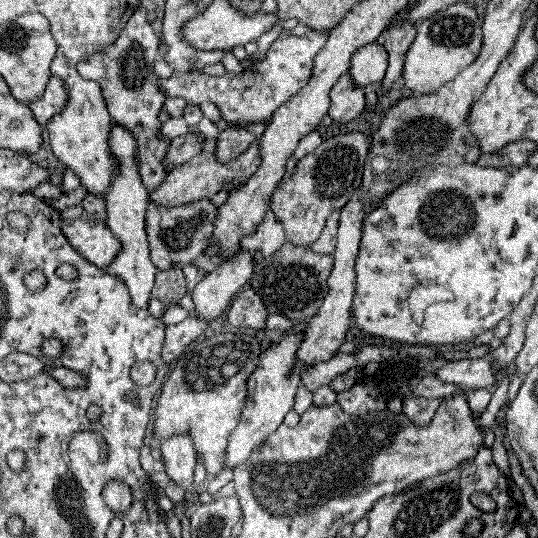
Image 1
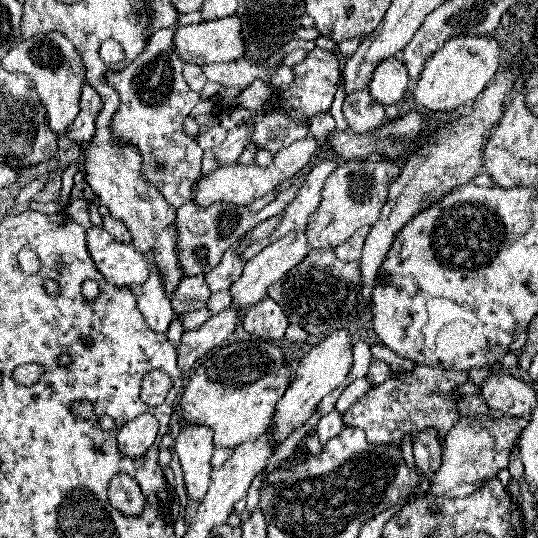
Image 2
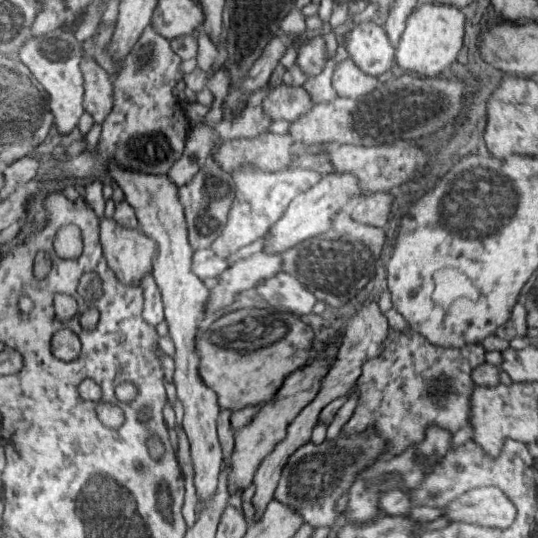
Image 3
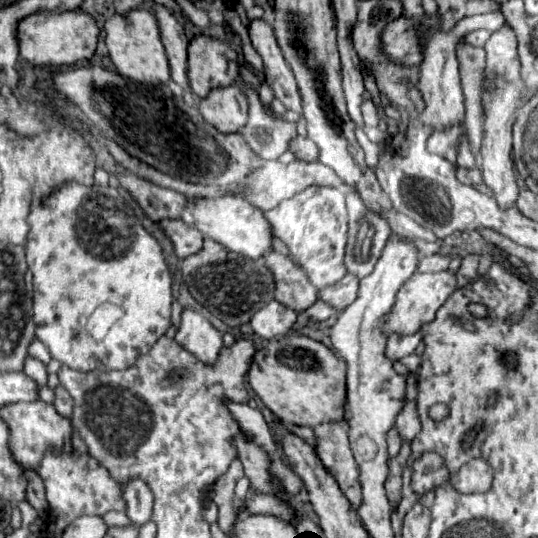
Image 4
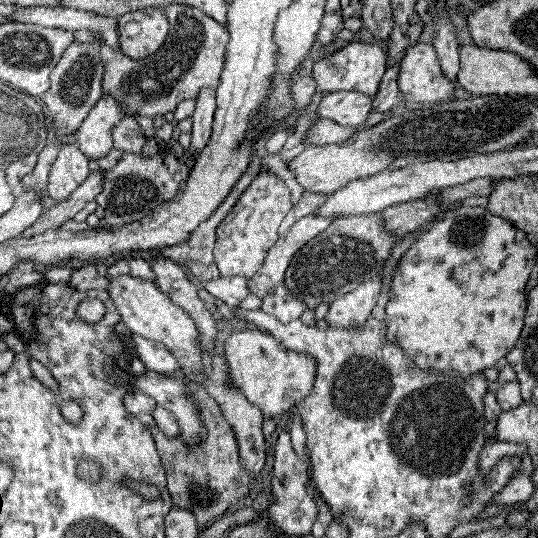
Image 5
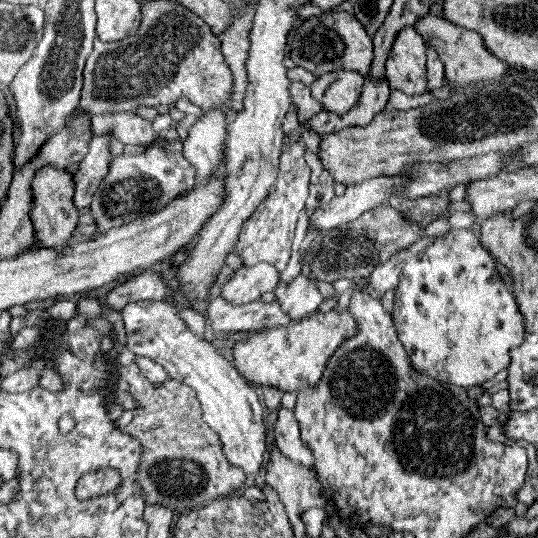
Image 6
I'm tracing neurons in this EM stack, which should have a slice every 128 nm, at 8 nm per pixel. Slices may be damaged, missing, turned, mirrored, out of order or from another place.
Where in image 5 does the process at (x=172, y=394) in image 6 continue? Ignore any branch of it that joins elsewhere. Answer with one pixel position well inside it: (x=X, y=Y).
(x=208, y=480)

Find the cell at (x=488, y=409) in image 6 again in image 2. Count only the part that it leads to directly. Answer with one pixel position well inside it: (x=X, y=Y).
(x=467, y=406)

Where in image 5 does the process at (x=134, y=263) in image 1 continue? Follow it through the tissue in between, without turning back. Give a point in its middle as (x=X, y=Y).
(x=154, y=353)

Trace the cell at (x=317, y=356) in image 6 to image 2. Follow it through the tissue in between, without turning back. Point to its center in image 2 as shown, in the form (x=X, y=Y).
(x=236, y=392)

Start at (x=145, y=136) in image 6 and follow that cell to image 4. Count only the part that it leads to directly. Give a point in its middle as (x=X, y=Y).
(x=446, y=144)

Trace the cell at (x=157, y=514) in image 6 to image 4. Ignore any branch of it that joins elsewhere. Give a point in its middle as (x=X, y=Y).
(x=375, y=395)

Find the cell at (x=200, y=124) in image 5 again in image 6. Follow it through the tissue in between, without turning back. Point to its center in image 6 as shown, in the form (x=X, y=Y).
(x=203, y=148)

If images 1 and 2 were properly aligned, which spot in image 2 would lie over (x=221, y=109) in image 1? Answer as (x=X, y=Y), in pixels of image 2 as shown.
(x=244, y=122)

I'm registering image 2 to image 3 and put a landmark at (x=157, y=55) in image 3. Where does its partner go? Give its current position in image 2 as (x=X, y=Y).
(x=163, y=84)

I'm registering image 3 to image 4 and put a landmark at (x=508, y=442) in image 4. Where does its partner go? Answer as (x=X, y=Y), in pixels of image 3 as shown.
(x=71, y=415)

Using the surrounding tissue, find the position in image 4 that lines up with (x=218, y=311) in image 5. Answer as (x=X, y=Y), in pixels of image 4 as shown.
(x=336, y=315)

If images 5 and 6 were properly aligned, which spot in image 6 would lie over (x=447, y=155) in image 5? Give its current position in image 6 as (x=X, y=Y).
(x=439, y=154)

